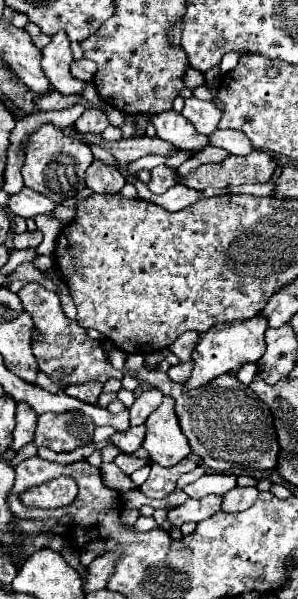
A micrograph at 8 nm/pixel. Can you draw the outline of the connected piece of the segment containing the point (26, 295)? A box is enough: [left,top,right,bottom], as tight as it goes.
[17,283,123,385]

